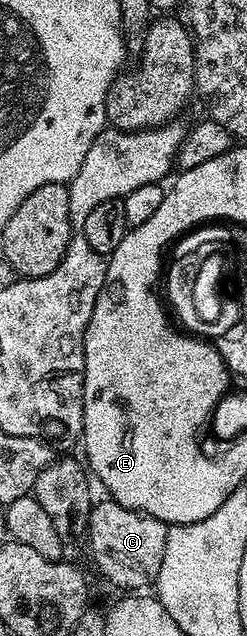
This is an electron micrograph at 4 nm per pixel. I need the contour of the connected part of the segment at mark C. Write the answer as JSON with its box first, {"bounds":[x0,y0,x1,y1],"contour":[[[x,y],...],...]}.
{"bounds":[86,497,169,593],"contour":[[[111,497],[97,502],[88,518],[86,540],[92,550],[92,559],[96,567],[116,587],[125,587],[128,593],[148,589],[155,584],[162,567],[162,557],[166,550],[169,524],[141,511],[123,507]]]}

